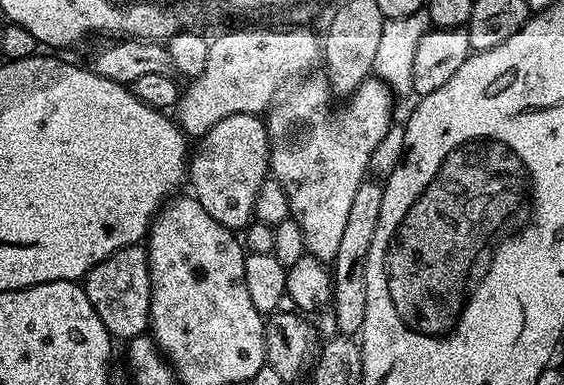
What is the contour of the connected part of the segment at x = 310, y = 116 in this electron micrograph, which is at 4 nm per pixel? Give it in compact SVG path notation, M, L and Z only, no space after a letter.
M314 72L303 77L293 88L287 89L264 118L270 145L270 174L288 194L290 217L296 220L300 232L304 232L306 252L327 264L333 263L340 248L340 239L344 237L344 227L348 211L352 208L352 199L356 196L356 188L367 181L366 169L390 130L396 98L385 82L371 76L341 103L342 111L339 114L330 107L330 101L332 95L329 79Z

